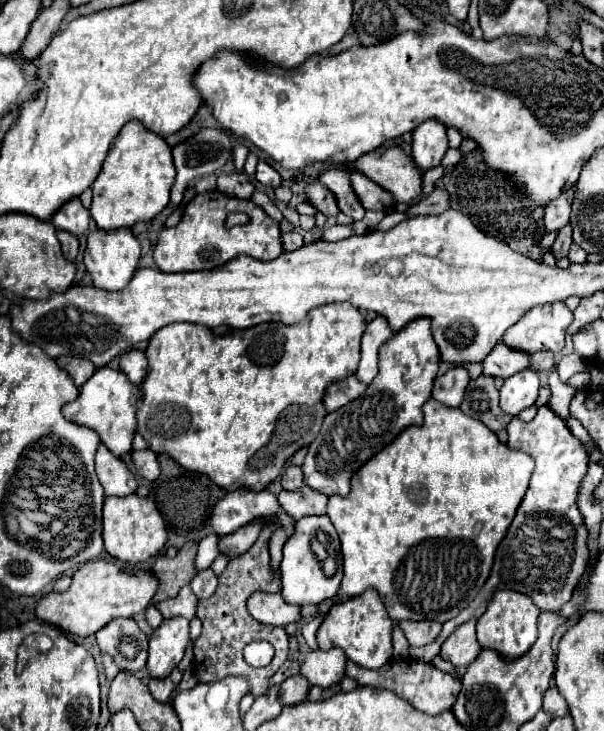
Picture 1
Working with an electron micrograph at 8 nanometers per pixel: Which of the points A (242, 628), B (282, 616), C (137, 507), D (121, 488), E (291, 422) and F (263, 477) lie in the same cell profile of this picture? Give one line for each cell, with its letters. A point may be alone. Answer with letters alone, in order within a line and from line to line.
A
B
C
D
E F

